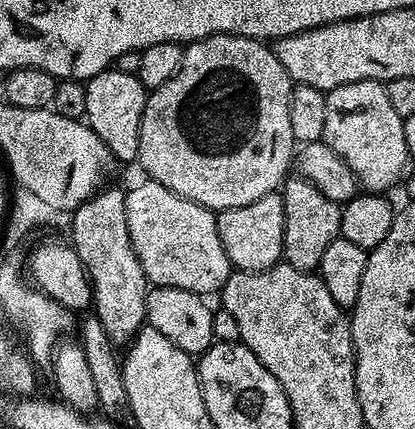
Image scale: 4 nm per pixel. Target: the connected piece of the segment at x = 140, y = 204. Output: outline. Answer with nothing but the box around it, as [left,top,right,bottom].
[124,179,234,294]

